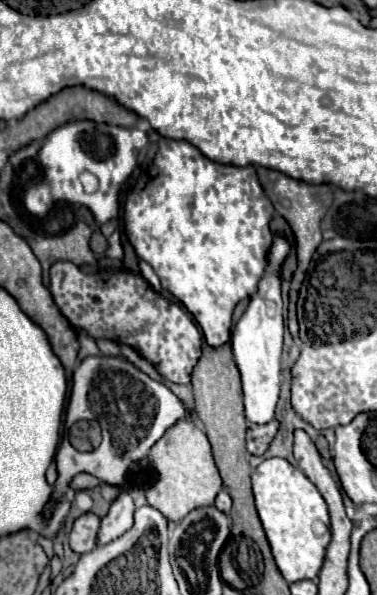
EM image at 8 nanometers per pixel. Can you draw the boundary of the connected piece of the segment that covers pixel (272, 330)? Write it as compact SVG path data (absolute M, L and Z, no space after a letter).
M273 237L269 251L269 267L259 281L259 291L251 299L247 311L235 325L231 345L233 357L241 371L241 384L245 395L245 417L251 423L265 425L275 417L275 405L279 399L281 383L281 347L283 347L283 301L281 301L281 263L289 253L289 243L283 237Z

